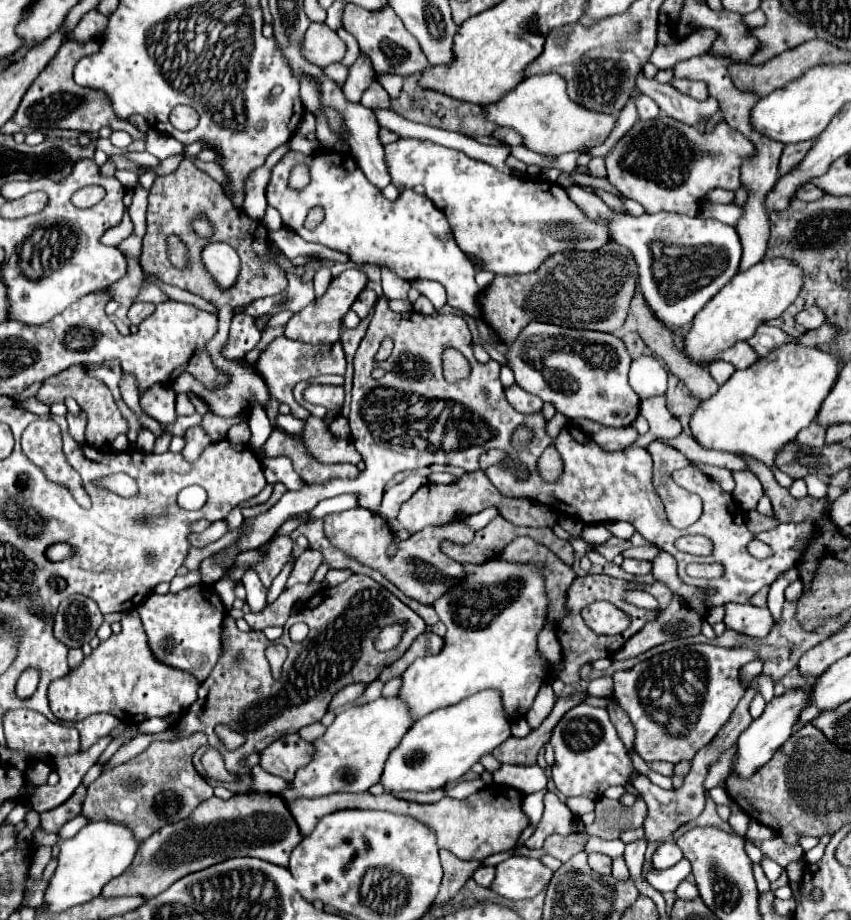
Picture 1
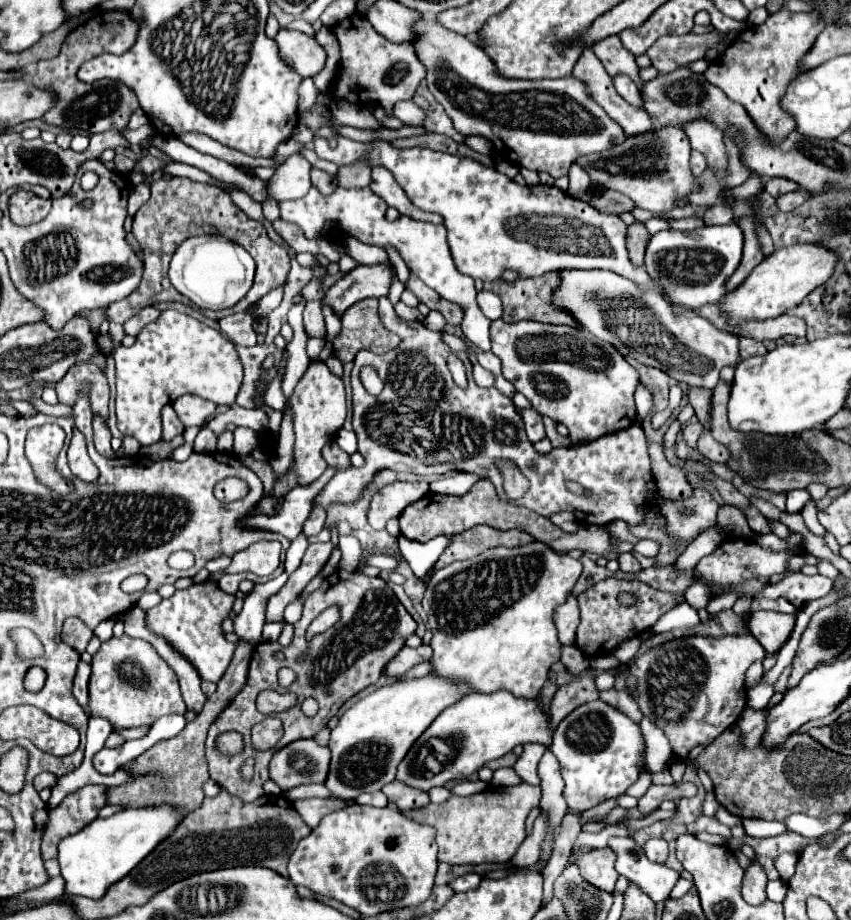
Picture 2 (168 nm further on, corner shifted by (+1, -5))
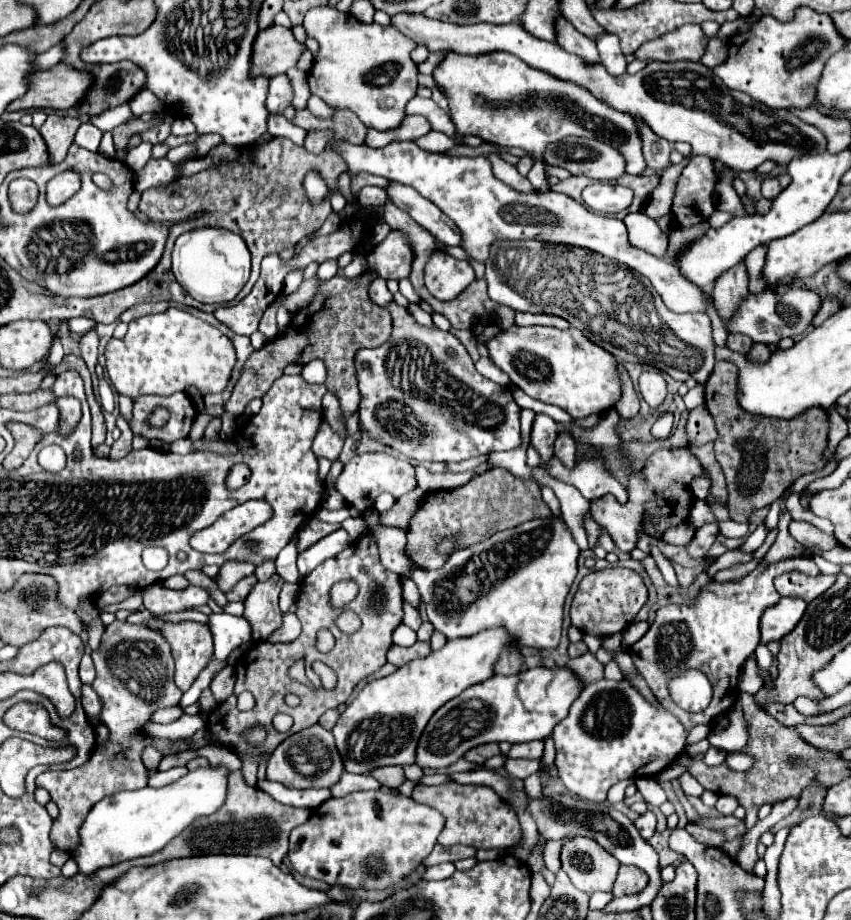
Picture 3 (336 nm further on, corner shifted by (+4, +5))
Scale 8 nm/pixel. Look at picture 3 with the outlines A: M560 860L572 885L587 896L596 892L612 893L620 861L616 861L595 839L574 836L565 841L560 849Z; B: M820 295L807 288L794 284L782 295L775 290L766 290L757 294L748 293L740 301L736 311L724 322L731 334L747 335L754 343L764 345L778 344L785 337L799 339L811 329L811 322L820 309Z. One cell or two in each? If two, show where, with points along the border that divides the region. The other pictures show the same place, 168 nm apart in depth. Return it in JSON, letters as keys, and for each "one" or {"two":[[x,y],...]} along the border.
{"A":"one","B":"one"}

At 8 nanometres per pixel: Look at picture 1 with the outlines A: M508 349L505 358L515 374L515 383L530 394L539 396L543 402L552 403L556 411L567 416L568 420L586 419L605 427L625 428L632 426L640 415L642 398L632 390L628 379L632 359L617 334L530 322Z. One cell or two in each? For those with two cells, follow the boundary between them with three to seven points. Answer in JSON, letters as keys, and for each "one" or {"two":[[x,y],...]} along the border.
{"A":"one"}

